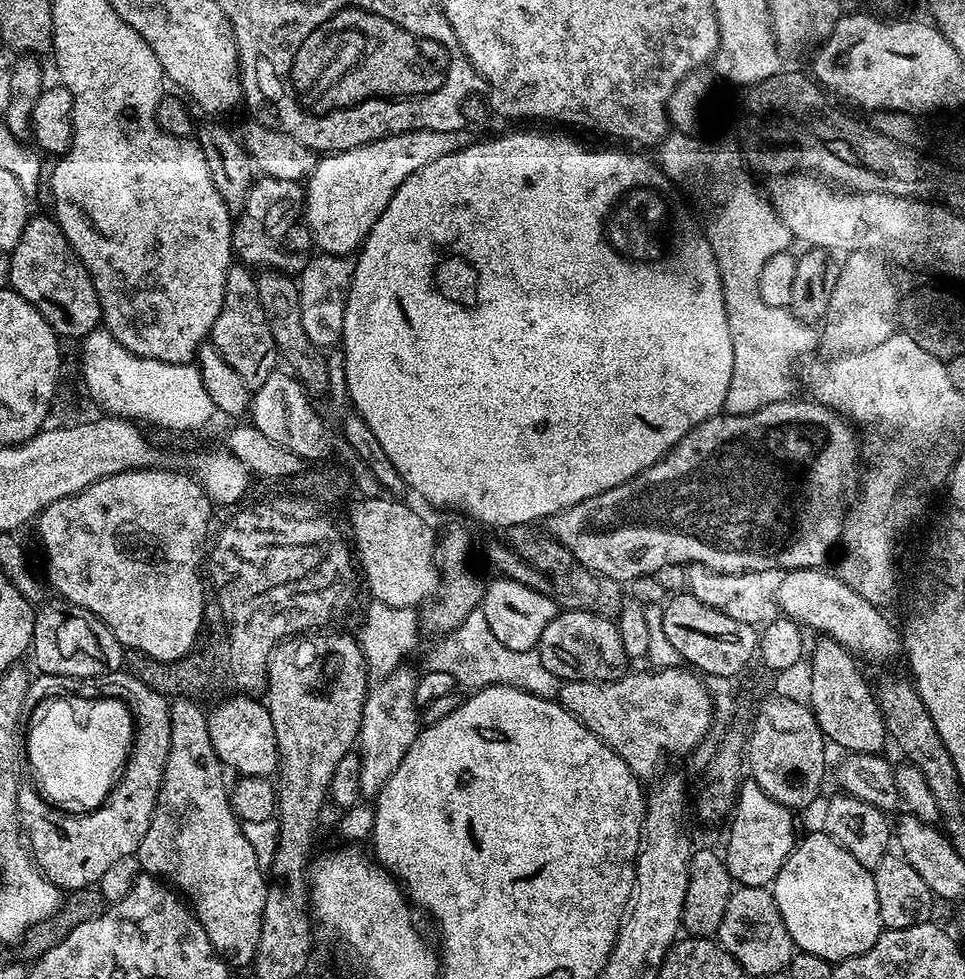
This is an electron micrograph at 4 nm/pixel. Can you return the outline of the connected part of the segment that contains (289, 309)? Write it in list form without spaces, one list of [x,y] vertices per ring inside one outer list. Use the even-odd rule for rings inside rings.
[[[264,270],[256,276],[258,286],[258,302],[262,302],[262,310],[268,319],[270,330],[274,334],[277,353],[289,364],[291,375],[304,387],[309,397],[317,398],[328,388],[328,360],[325,353],[310,338],[306,338],[306,330],[302,327],[302,306],[300,305],[300,286],[295,279],[283,276],[276,270]]]

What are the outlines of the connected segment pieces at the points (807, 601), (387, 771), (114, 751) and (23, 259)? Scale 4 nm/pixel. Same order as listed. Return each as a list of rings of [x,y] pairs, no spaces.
[[[794,568],[783,573],[780,585],[775,585],[774,599],[787,619],[796,621],[805,629],[821,628],[825,636],[831,636],[839,642],[841,648],[847,648],[853,654],[865,656],[868,660],[880,664],[891,656],[901,655],[902,636],[892,629],[885,613],[876,608],[862,594],[850,590],[840,581],[839,575],[828,573],[824,568]]]
[[[405,666],[395,667],[383,679],[384,682],[376,685],[369,691],[368,698],[363,706],[363,718],[360,723],[360,733],[357,736],[360,753],[361,777],[359,788],[361,795],[366,798],[378,796],[385,788],[386,782],[393,777],[394,771],[402,764],[402,759],[410,750],[420,733],[420,710],[416,703],[417,673],[413,673]]]
[[[74,698],[69,703],[64,700],[52,702],[48,708],[40,715],[33,724],[31,730],[28,730],[26,736],[26,758],[30,768],[36,770],[38,778],[37,785],[41,793],[52,802],[59,800],[62,804],[76,804],[82,806],[81,809],[91,810],[97,808],[104,803],[111,792],[118,778],[117,774],[123,769],[123,764],[128,757],[128,751],[131,748],[132,734],[134,731],[134,721],[131,714],[131,709],[125,701],[121,699],[103,698],[104,700],[94,700],[92,698]]]
[[[29,215],[21,240],[10,253],[8,284],[26,302],[30,302],[46,318],[61,338],[83,341],[94,329],[101,327],[100,303],[94,282],[86,266],[76,257],[66,234],[51,215]]]

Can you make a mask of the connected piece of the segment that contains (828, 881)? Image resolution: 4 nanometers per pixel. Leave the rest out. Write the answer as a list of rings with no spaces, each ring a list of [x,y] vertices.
[[[827,831],[812,832],[808,837],[801,839],[796,847],[792,849],[791,854],[786,858],[786,862],[782,866],[782,870],[778,870],[776,879],[770,885],[770,891],[774,902],[778,906],[778,910],[782,914],[782,922],[786,922],[786,930],[790,934],[793,945],[801,952],[809,952],[810,954],[818,954],[818,958],[826,958],[833,962],[841,960],[849,960],[858,954],[868,952],[870,946],[874,946],[874,942],[878,942],[882,925],[880,922],[880,911],[878,910],[878,890],[874,890],[874,878],[872,872],[866,866],[862,866],[862,862],[858,862],[858,858],[854,858],[854,854],[850,854],[840,843],[832,839]]]

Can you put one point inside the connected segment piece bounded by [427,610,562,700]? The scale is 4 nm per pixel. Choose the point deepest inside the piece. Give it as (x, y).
(471, 654)

